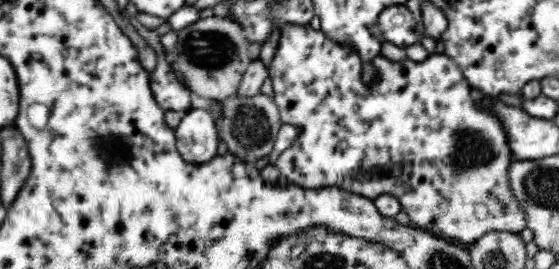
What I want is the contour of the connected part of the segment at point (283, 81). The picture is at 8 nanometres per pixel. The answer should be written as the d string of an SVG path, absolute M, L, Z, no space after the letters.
M287 22L279 33L267 68L280 119L298 130L294 142L279 155L275 165L288 183L305 189L341 188L370 200L381 194L395 196L409 213L411 225L465 246L492 231L520 234L528 228L525 211L509 183L509 166L514 157L502 120L476 98L452 58L444 52L428 54L422 61L407 57L391 60L377 54L373 76L366 78L357 50L339 44L321 28L313 29L309 22Z

